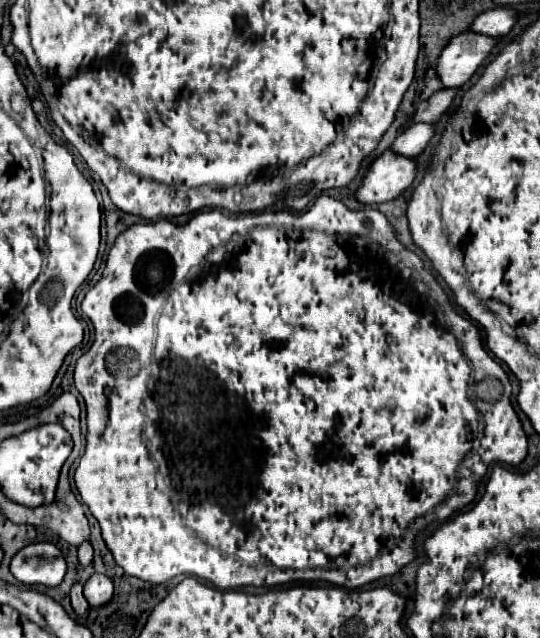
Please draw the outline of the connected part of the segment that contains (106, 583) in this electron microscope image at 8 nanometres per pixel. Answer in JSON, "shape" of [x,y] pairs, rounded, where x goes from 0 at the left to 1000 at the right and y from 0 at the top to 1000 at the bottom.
{"shape":[[[170,900],[167,909],[156,915],[156,937],[170,953],[196,950],[207,937],[207,928],[211,912],[204,912],[204,906],[196,906],[193,900]]]}

